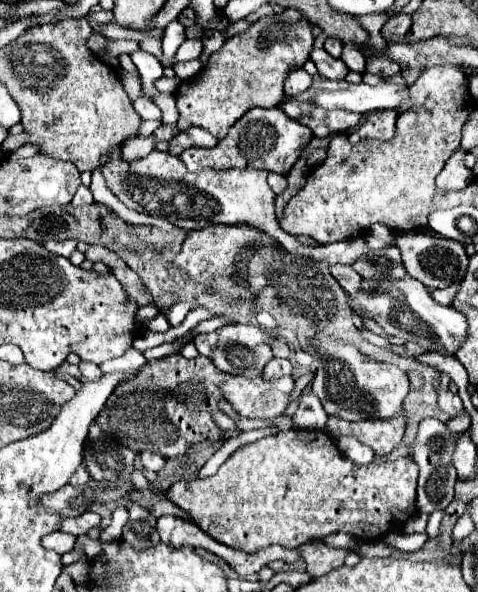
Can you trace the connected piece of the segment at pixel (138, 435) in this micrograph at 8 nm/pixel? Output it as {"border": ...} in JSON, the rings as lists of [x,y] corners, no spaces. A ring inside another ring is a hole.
{"border":[[[179,353],[155,359],[149,361],[135,379],[127,379],[127,383],[115,387],[115,395],[107,399],[95,421],[107,435],[117,437],[119,443],[135,453],[155,451],[165,459],[179,459],[181,463],[187,459],[187,463],[191,463],[189,451],[199,445],[209,445],[221,433],[213,413],[219,411],[219,401],[223,399],[219,383],[229,377],[229,373],[219,371],[213,361],[203,355],[185,359]]]}

